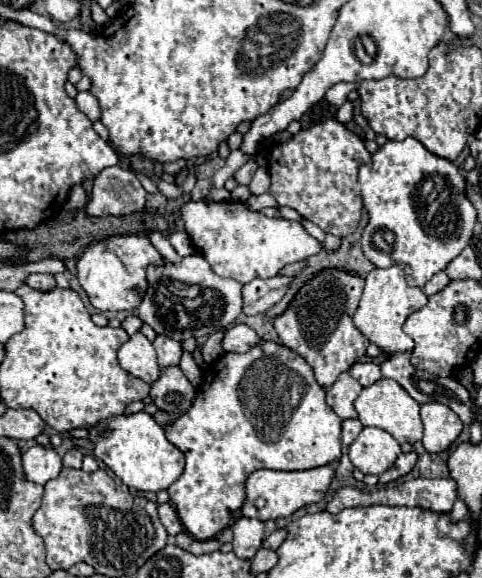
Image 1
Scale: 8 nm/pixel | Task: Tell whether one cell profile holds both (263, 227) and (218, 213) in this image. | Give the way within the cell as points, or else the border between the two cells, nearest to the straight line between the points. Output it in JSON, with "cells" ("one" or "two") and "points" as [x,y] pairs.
{"cells":"one","points":[[256,230]]}

